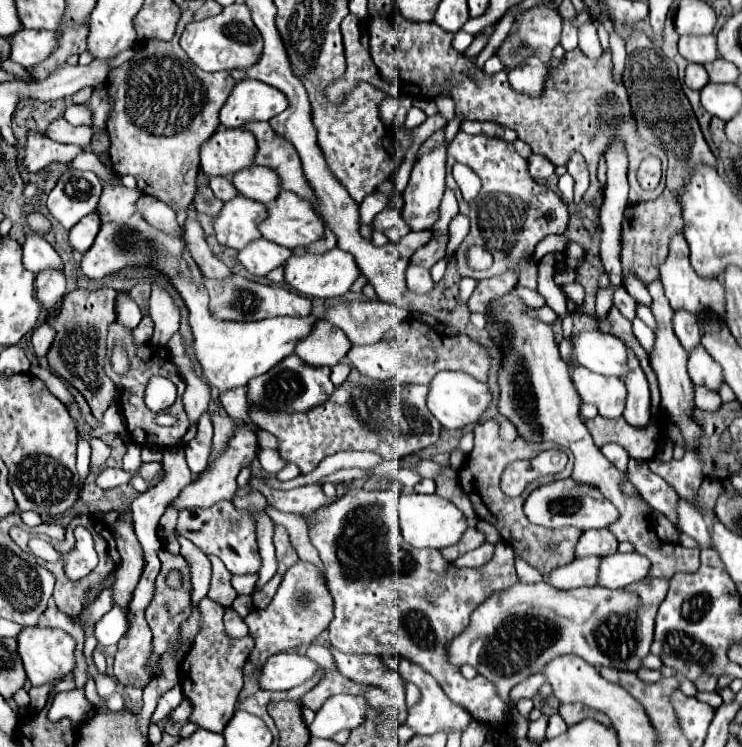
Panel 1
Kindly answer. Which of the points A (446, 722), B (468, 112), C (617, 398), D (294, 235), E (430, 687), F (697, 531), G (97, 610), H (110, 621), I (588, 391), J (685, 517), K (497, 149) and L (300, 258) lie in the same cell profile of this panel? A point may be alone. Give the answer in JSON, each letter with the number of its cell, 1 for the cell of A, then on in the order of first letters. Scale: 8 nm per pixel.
{"A":1,"B":2,"C":3,"D":4,"E":1,"F":5,"G":6,"H":7,"I":3,"J":5,"K":8,"L":9}

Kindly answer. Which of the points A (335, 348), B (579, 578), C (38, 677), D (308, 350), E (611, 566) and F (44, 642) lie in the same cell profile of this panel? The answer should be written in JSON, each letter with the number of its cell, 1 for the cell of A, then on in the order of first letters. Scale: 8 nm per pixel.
{"A":1,"B":2,"C":3,"D":1,"E":4,"F":3}

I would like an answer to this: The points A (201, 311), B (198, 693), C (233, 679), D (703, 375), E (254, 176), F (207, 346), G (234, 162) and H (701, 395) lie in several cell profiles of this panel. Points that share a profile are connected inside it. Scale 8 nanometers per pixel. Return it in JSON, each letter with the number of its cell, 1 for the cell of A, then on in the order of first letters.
{"A":1,"B":2,"C":2,"D":3,"E":4,"F":1,"G":5,"H":6}

